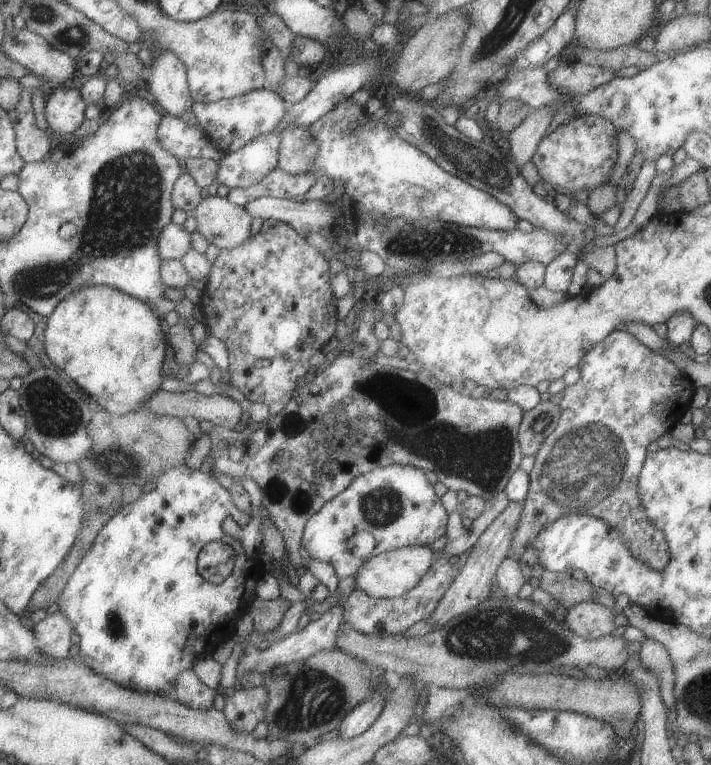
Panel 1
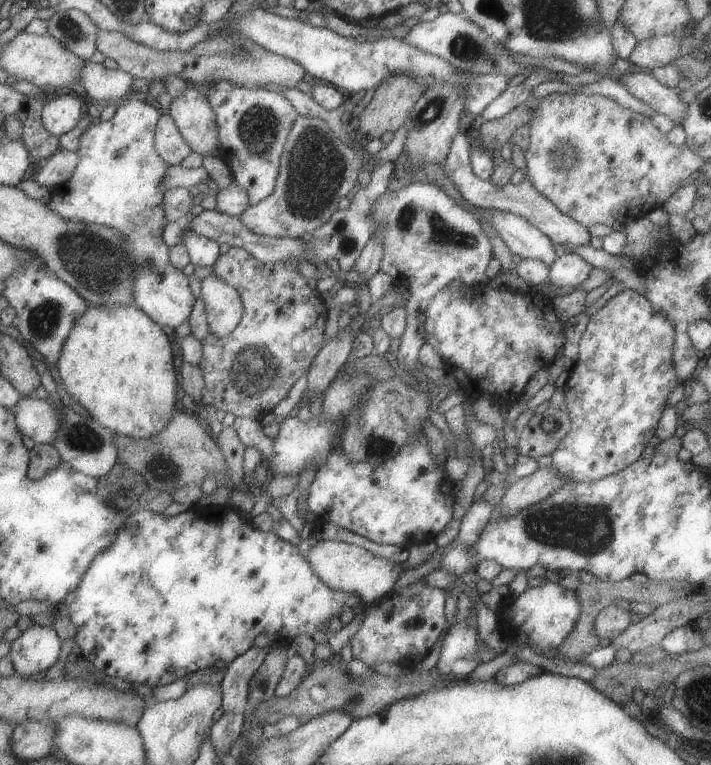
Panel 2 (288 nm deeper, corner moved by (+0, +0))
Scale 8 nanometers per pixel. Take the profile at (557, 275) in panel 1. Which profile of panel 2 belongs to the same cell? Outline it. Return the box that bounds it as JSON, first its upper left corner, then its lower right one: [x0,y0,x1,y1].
[549,252,593,290]

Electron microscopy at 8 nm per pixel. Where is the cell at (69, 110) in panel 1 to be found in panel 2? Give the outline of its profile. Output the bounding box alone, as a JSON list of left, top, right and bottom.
[43,94,87,138]

